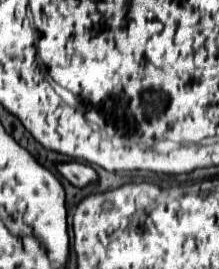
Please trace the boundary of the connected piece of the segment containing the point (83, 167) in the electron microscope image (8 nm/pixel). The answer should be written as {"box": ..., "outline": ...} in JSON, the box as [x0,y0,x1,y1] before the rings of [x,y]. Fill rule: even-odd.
{"box":[56,161,98,187],"outline":[[[78,161],[58,163],[56,169],[58,169],[58,173],[60,173],[62,177],[66,177],[66,179],[68,179],[72,185],[76,185],[76,187],[86,187],[88,183],[92,183],[92,181],[98,179],[96,171],[94,171],[90,165],[78,163]]]}

